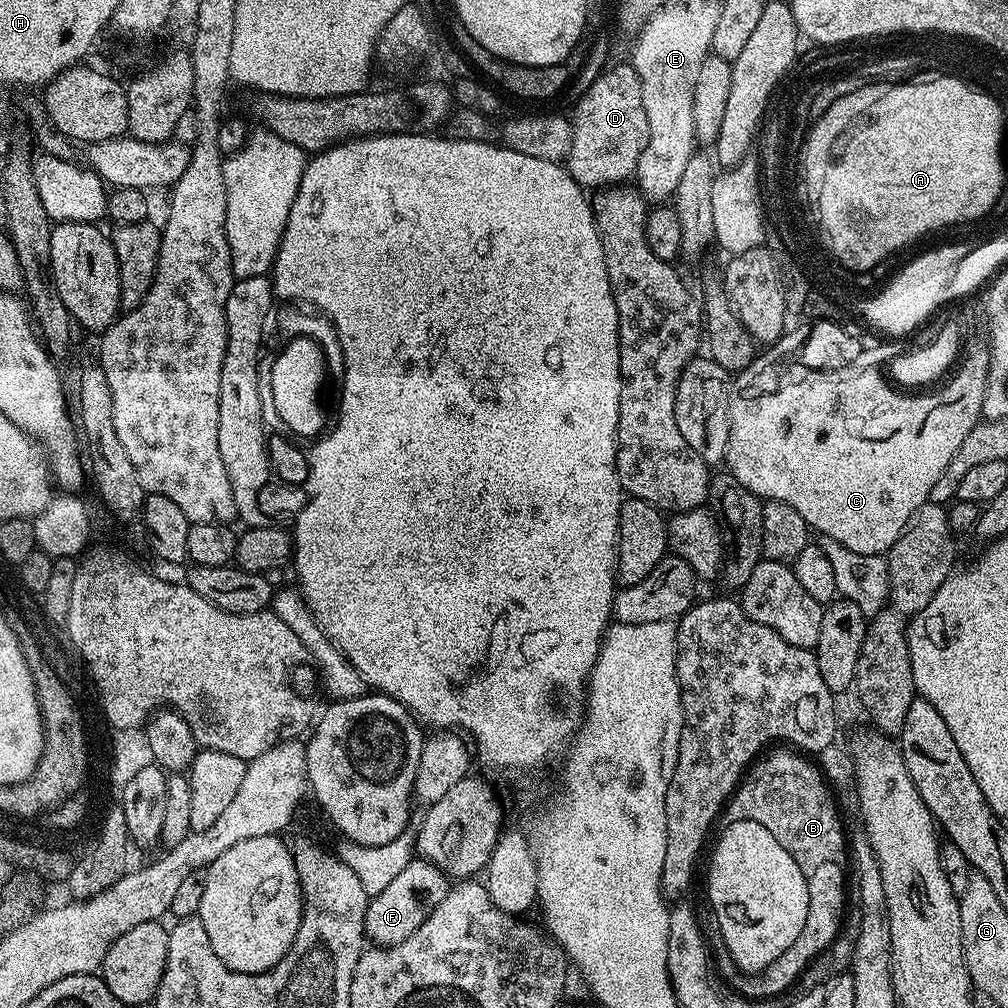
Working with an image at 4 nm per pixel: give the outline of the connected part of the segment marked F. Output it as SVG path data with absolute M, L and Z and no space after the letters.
M412 858L396 877L377 896L368 901L364 919L364 935L373 945L381 948L393 948L398 942L406 942L414 930L426 922L429 914L446 898L450 887L450 877L439 866L423 858Z

